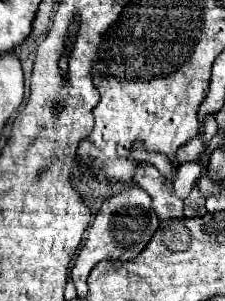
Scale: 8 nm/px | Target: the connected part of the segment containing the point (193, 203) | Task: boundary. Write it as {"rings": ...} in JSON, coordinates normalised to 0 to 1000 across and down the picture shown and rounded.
{"rings":[[[858,628],[849,648],[822,661],[822,714],[831,721],[893,721],[902,708],[920,708],[911,661],[902,661],[902,648],[884,648],[876,628]]]}

